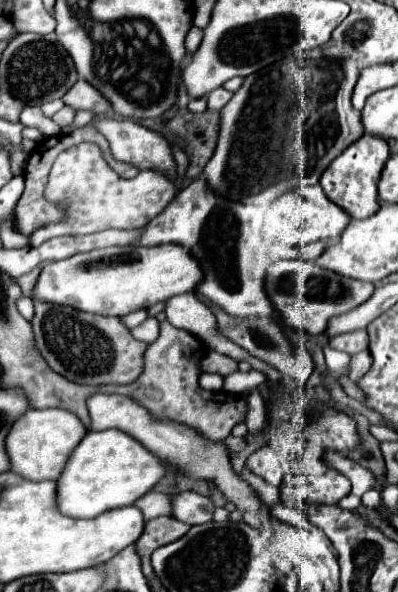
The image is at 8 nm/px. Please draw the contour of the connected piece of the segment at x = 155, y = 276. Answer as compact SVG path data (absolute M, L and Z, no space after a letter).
M109 246L45 264L29 298L57 306L71 306L89 314L125 316L129 312L151 308L175 294L193 292L201 278L203 272L199 264L181 246Z

